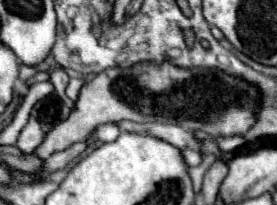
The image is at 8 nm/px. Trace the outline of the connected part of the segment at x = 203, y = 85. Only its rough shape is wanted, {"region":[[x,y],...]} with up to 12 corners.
{"region":[[134,64],[96,74],[46,160],[106,122],[212,136],[254,124],[256,86],[208,68]]}

